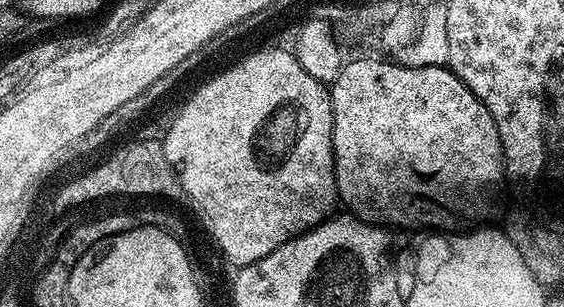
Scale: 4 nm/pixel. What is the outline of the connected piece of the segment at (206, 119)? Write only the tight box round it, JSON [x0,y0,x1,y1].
[160,46,339,268]

